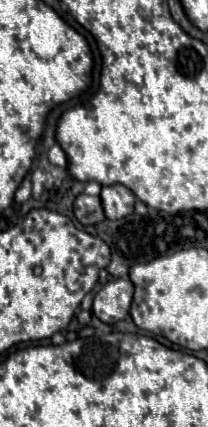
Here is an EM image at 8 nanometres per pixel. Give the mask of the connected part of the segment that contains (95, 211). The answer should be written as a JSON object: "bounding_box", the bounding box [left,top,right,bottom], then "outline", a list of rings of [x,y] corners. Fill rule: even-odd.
{"bounding_box":[74,193,104,225],"outline":[[[86,193],[78,195],[74,201],[74,215],[82,225],[96,225],[104,221],[104,209],[100,197],[90,197]]]}

